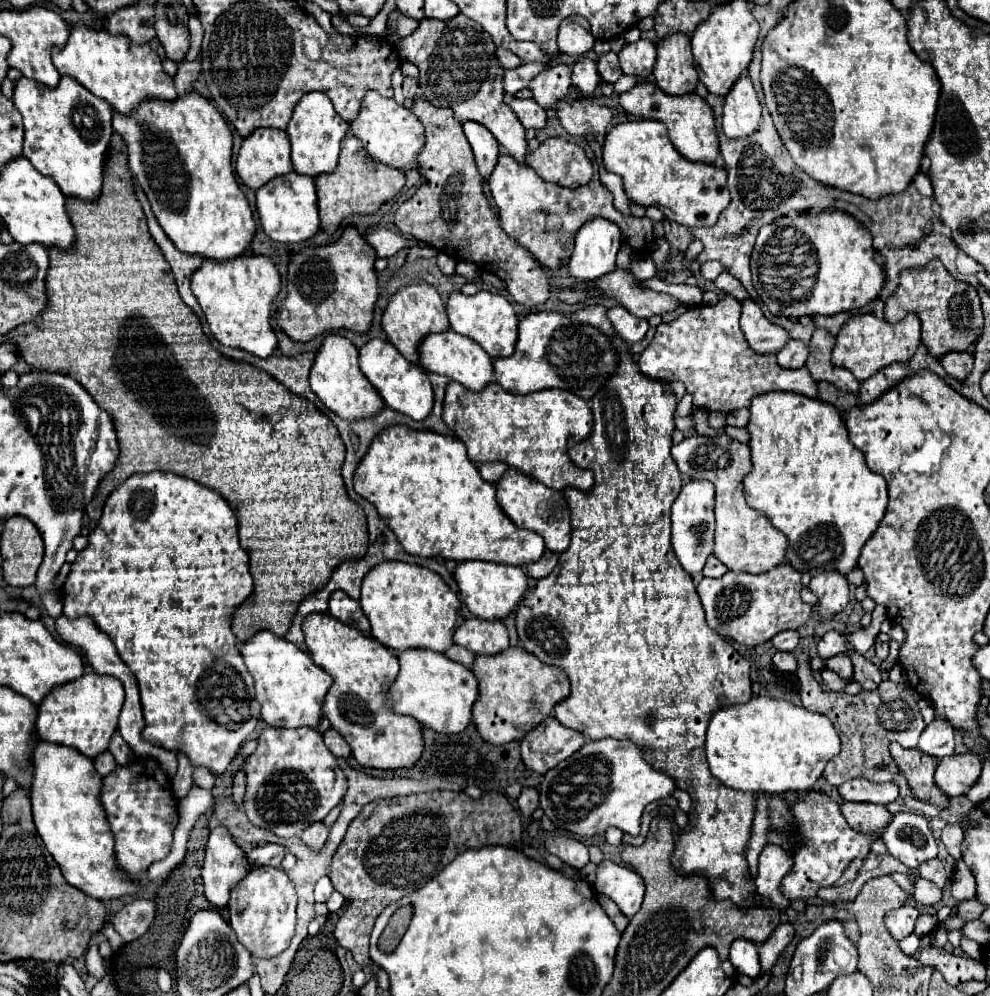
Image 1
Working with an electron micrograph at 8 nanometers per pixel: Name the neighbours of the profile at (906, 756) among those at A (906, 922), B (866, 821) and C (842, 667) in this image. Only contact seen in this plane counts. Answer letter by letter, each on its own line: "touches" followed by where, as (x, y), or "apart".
A: apart
B: apart
C: apart

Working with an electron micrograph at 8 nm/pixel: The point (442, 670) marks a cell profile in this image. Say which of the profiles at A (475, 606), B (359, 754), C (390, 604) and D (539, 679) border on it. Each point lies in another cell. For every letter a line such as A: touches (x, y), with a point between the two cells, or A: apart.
A: apart
B: touches (390, 704)
C: touches (422, 649)
D: touches (477, 695)

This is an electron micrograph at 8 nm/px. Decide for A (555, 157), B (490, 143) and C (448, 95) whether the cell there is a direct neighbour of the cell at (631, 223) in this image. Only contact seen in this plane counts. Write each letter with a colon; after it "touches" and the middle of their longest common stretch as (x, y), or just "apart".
A: touches (554, 182)
B: touches (494, 168)
C: touches (515, 159)

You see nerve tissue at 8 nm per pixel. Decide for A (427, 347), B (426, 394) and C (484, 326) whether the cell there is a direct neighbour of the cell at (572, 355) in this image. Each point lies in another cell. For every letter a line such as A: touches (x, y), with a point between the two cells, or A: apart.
A: touches (493, 369)
B: apart
C: touches (515, 343)

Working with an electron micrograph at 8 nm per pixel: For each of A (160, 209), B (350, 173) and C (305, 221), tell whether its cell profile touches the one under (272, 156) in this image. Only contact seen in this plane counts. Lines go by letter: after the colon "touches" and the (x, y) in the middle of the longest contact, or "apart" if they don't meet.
A: touches (237, 178)
B: apart
C: touches (273, 179)

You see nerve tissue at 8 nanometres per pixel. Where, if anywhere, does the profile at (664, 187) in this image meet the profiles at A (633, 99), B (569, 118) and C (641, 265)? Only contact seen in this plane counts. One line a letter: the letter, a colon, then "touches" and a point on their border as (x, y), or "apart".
A: touches (671, 141)
B: touches (605, 134)
C: apart

